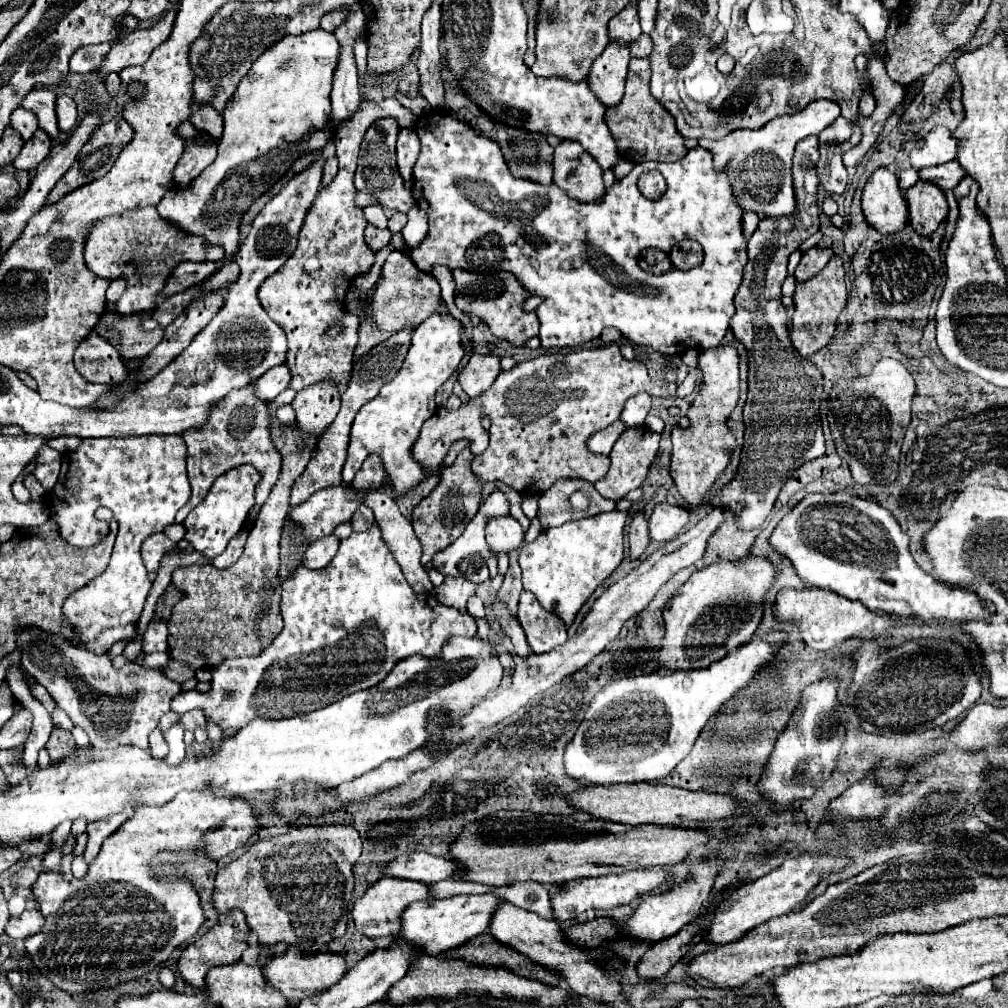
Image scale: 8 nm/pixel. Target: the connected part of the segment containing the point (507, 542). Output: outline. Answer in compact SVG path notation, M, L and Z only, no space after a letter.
M504 516L504 518L488 518L486 526L486 542L490 548L498 552L510 552L516 546L520 546L524 540L522 526L514 516Z

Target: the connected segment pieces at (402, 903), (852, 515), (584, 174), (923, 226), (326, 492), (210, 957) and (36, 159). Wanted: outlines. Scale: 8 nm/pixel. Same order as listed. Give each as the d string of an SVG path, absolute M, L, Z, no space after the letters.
M380 878L374 882L356 902L352 908L352 920L354 926L360 934L368 938L378 938L378 936L392 936L400 930L400 914L402 910L416 902L416 900L430 900L428 888L422 882L412 882L412 880L402 880L402 878Z
M848 492L806 494L780 520L768 542L782 558L792 562L806 586L830 588L844 598L860 600L872 612L950 622L988 622L994 616L976 592L946 586L914 562L908 552L908 536L890 510Z
M562 140L554 152L554 184L576 202L596 202L604 196L602 168L572 140Z
M916 182L906 190L908 202L908 224L920 236L932 234L948 214L944 192L932 182Z
M340 484L318 490L312 498L308 498L308 502L294 506L290 516L304 526L302 532L310 540L328 536L340 522L352 520L352 514L360 506L360 500L348 500L348 490L354 488Z
M232 910L230 914L226 916L220 916L218 924L212 926L208 930L208 934L204 934L202 938L198 938L196 942L188 944L184 950L182 950L182 956L178 960L178 972L180 976L192 984L192 986L198 986L198 988L204 988L204 978L206 978L206 972L214 966L222 966L222 964L234 964L240 960L242 952L248 948L248 924L246 924L246 918L240 910Z
M38 130L22 148L22 152L18 154L18 158L14 160L14 168L16 170L34 170L50 152L52 148L52 140L48 138L48 134L44 134L44 130Z

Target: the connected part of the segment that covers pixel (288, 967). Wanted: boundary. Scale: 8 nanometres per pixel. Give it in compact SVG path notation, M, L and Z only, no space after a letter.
M288 946L282 954L270 956L268 962L262 966L264 978L268 978L268 984L276 986L288 998L288 1002L298 1004L302 998L314 996L316 992L328 990L332 984L336 984L346 974L346 962L342 956L332 952L316 952L316 954L302 954L298 946Z

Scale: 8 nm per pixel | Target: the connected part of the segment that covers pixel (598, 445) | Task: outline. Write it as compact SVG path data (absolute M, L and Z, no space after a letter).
M616 420L616 422L612 422L612 426L608 426L608 428L604 428L604 430L598 430L598 432L588 440L588 448L590 448L592 452L596 452L596 454L610 454L614 442L618 440L618 436L620 436L624 430L626 430L624 422Z

